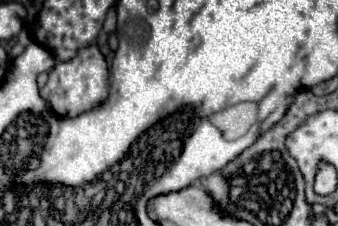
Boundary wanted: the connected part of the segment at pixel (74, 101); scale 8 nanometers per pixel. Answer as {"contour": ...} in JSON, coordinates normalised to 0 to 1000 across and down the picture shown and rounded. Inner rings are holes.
{"contour":[[[260,204],[231,230],[225,257],[207,274],[172,274],[142,336],[136,381],[118,398],[130,451],[172,504],[172,513],[237,513],[272,478],[290,478],[320,434],[320,292],[308,248],[296,239],[290,204]]]}

